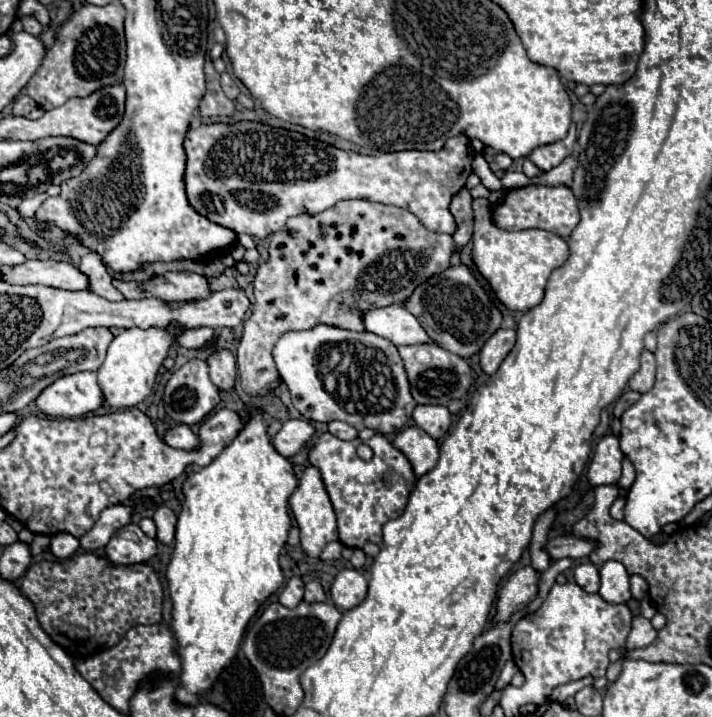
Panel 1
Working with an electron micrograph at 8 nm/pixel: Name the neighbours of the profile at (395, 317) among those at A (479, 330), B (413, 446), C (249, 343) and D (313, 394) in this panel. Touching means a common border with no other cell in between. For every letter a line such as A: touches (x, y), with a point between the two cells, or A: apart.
A: touches (418, 321)
B: apart
C: touches (375, 306)
D: touches (383, 337)

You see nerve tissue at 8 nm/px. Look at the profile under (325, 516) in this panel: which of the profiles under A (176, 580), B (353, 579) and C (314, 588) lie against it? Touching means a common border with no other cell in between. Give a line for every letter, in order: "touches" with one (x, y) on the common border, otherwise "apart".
A: touches (288, 501)
B: apart
C: apart

